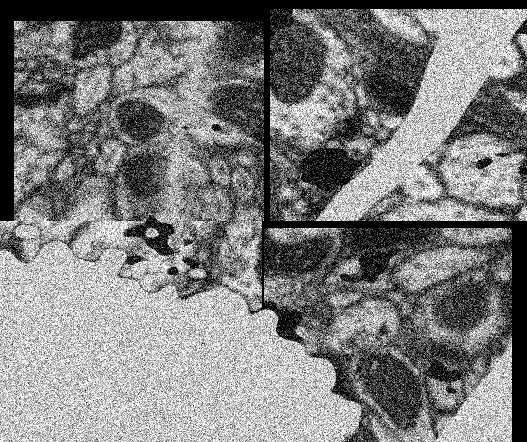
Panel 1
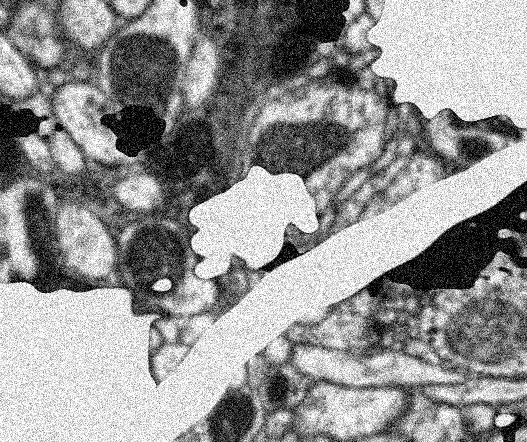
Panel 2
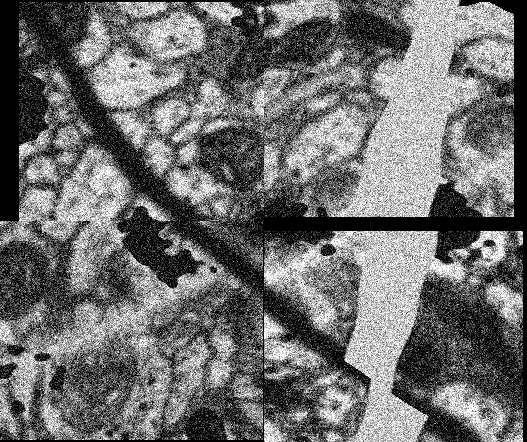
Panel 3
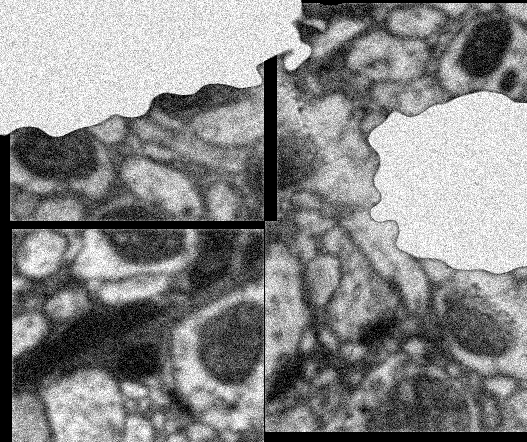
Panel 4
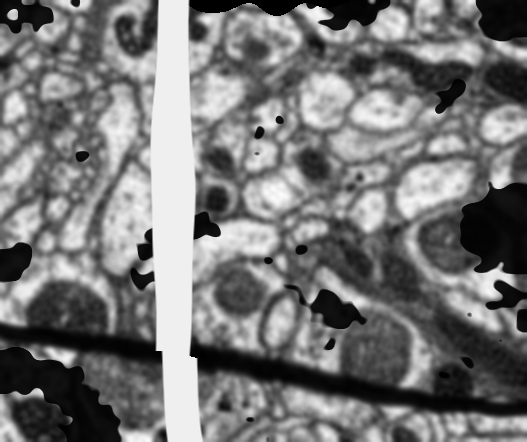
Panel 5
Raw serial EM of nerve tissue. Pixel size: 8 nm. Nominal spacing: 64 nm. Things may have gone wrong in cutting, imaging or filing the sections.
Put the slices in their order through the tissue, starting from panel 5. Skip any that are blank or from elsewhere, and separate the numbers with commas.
5, 4, 3, 1, 2

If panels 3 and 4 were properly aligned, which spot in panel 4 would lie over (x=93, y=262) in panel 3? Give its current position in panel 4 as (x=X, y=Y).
(x=411, y=306)

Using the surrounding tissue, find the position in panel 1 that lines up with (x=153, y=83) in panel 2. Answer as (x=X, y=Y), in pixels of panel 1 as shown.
(x=388, y=394)

